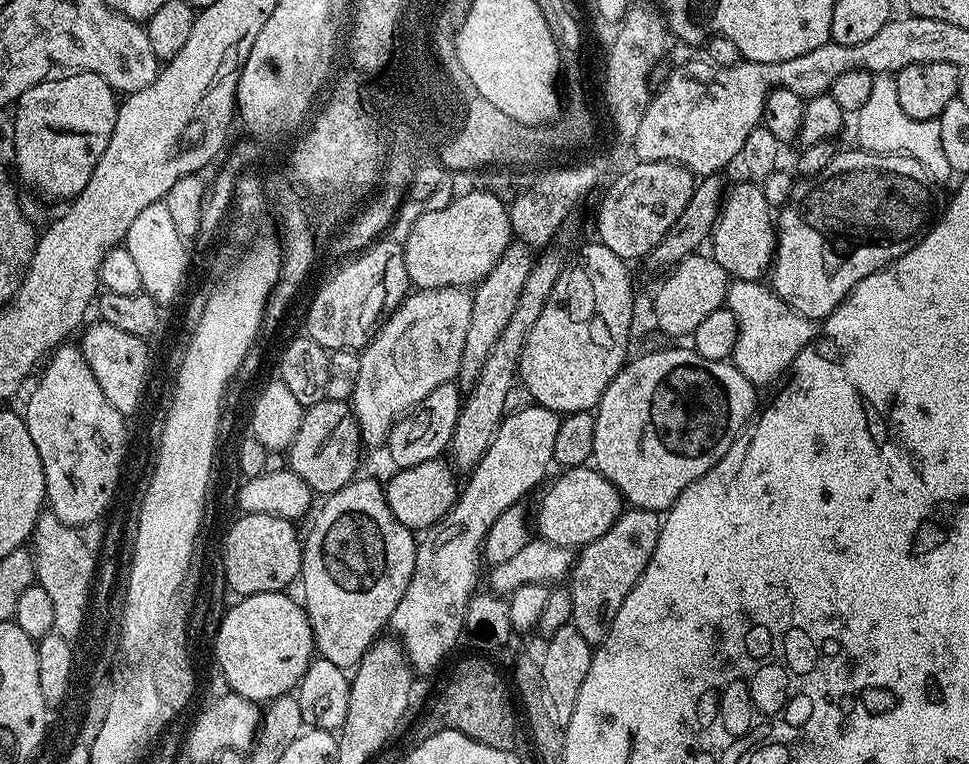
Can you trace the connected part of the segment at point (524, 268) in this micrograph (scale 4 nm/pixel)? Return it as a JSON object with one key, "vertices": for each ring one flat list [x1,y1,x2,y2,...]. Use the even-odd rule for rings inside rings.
{"vertices":[[513,242,508,245,502,258,498,258,494,270,490,270,490,274,486,274,486,278,475,285,472,292,470,330,466,332,466,346,462,350,458,377,461,385,471,386,475,382,476,375,482,370,482,362,486,362,486,354,490,354,494,342,498,342,498,334,506,330,506,324,510,322,510,314,514,314,518,306,522,286,526,286,526,278,530,274,533,263,533,249,523,242]]}

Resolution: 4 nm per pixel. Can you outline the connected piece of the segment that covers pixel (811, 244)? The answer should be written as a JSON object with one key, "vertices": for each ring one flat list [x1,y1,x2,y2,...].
{"vertices":[[837,151,833,155,832,161,813,180,808,178,797,179,798,182,793,186,788,201,781,208,778,208,778,215,774,220,776,255,772,257,770,287,782,302,788,303,794,311,813,322,827,320,828,315,851,294,854,286,858,286,858,282,862,282,862,278,888,267,889,264,896,263,898,258,902,258,902,254,906,254,911,248,918,246,918,242,922,242,922,238,932,229,942,211,942,200,940,204,940,196,936,193,937,181,932,180,930,174,926,174,926,170,922,170,922,162,918,162,909,156,880,156,877,152,855,151]]}

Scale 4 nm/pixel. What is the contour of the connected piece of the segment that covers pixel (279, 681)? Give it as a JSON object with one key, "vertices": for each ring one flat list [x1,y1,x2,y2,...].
{"vertices":[[283,591,245,596,223,613,214,637,216,664,235,695,257,702,287,696,299,688,312,664,316,643,308,614,299,599,291,600,288,595]]}

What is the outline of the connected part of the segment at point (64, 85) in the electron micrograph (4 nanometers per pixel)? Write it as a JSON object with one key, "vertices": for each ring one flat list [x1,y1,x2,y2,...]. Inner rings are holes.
{"vertices":[[93,72,64,74,26,90,14,105,16,117,12,120,12,148,16,151,16,168,21,178,52,200,71,201,90,182,90,174,94,174,94,166,98,166,106,142,114,134,117,107,117,93]]}

